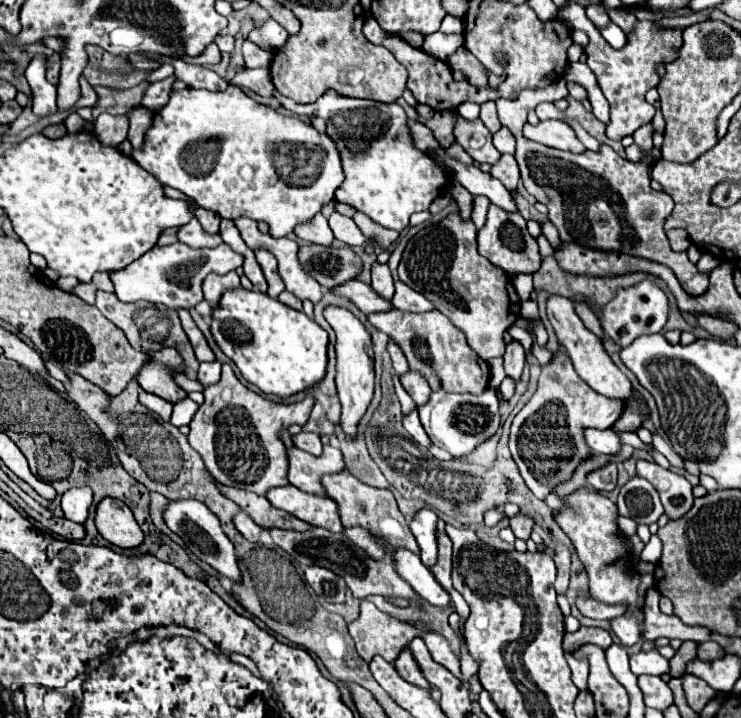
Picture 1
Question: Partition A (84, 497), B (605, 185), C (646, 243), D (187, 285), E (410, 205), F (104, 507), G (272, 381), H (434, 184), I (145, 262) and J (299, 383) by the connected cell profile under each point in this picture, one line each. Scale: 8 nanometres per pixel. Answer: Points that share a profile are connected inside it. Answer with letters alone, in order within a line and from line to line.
A
B C
D I
E H
F
G J

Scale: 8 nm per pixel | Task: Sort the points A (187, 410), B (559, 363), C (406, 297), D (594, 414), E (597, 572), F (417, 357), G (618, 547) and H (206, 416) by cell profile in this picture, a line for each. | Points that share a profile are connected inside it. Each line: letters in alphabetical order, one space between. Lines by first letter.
A
B D
C
E G
F
H

